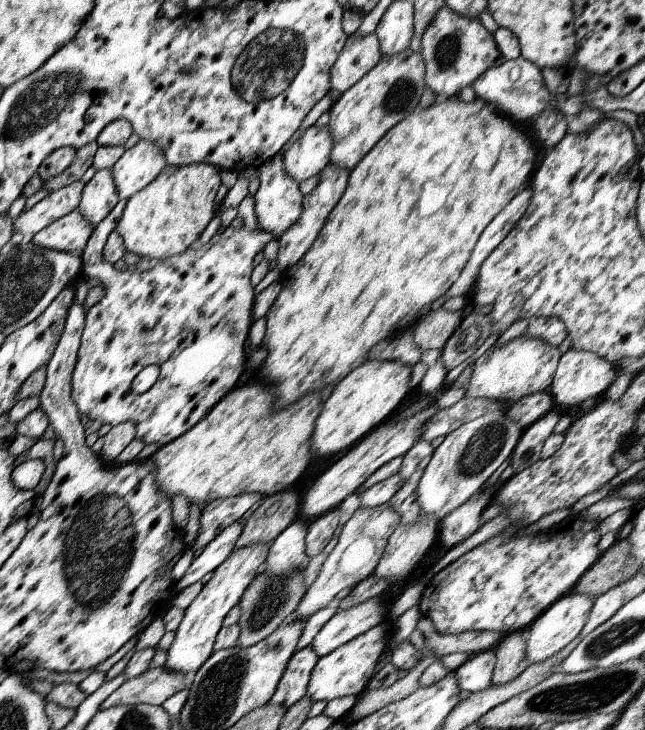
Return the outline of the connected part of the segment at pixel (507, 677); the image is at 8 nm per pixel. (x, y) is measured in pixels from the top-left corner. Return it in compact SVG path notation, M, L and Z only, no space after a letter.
M527 631L511 632L494 646L496 664L493 670L494 685L516 680L531 664L526 658Z

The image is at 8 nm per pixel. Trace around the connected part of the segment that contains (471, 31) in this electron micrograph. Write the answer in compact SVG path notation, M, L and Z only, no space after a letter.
M446 4L437 10L425 26L421 49L425 60L425 83L436 92L437 100L456 97L456 92L463 86L472 86L484 71L507 61L500 52L493 34L482 25L478 17L462 16Z

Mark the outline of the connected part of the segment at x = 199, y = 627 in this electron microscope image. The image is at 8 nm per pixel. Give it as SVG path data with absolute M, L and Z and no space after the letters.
M256 543L234 549L226 560L212 573L212 578L206 581L201 592L194 598L186 610L172 605L164 611L161 619L165 630L175 630L176 636L167 650L164 666L169 671L185 672L189 677L194 676L202 664L214 652L215 638L223 627L224 617L239 604L246 587L254 580L265 564L271 544Z

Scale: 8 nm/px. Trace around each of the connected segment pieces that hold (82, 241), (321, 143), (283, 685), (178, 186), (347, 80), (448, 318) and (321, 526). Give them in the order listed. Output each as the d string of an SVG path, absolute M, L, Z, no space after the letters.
M76 209L69 212L66 216L52 221L52 224L49 224L46 228L40 230L40 232L37 232L33 237L27 239L32 240L36 246L50 250L80 253L86 246L94 227L95 226L92 223L89 223L89 220Z
M328 126L307 128L283 155L283 167L296 182L316 176L331 162L333 138Z
M311 644L297 650L288 661L286 670L268 703L291 707L307 694L311 672L319 656Z
M200 163L179 167L167 164L166 168L148 186L134 193L127 200L116 228L117 234L123 240L125 250L134 252L140 257L148 256L148 258L161 261L184 252L190 246L195 246L197 238L204 232L204 229L215 225L218 208L214 204L214 197L221 184L220 170L213 164Z
M375 32L366 36L350 35L330 69L331 89L340 94L346 92L370 72L382 56Z
M440 307L426 316L413 332L414 344L421 351L442 350L454 331L460 326L465 312L448 311Z
M336 508L309 522L308 534L305 538L308 559L322 553L322 550L332 540L332 534L334 534L334 530L337 527L339 517L340 510Z

